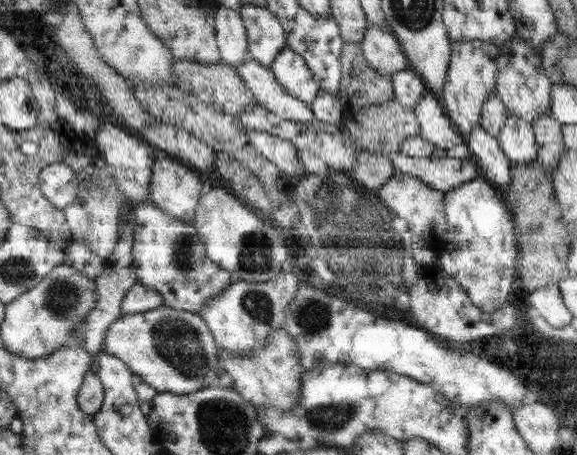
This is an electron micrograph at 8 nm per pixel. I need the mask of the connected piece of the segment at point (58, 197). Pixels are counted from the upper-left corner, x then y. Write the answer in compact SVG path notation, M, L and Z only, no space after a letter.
M64 161L48 164L39 173L39 189L54 207L64 210L78 197L79 179Z

